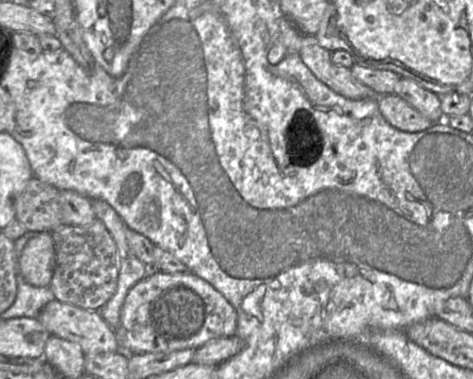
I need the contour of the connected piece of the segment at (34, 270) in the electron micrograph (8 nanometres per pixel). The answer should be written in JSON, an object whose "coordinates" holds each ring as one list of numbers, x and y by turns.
{"coordinates":[[51,232,36,233,24,246,18,262,26,282,37,287,49,287,56,262]]}

